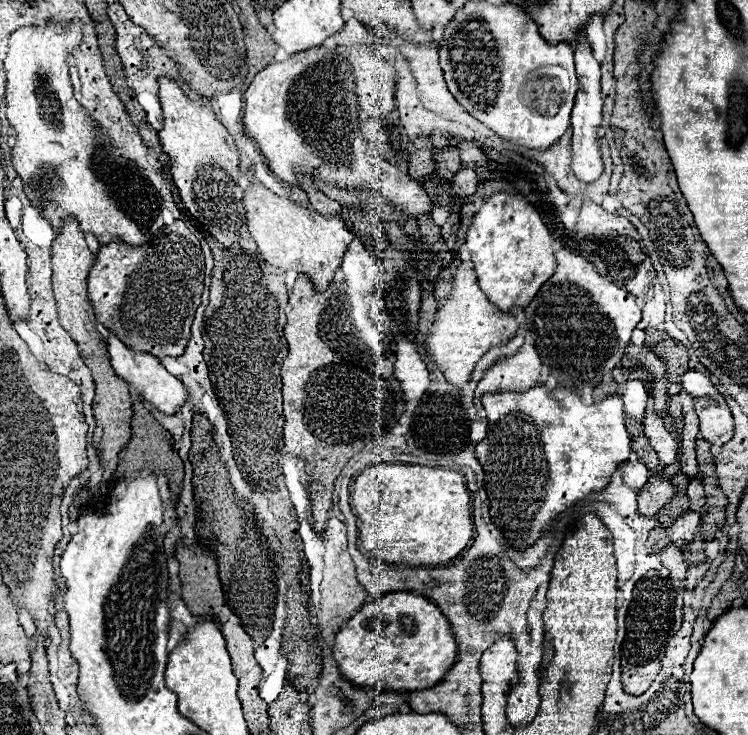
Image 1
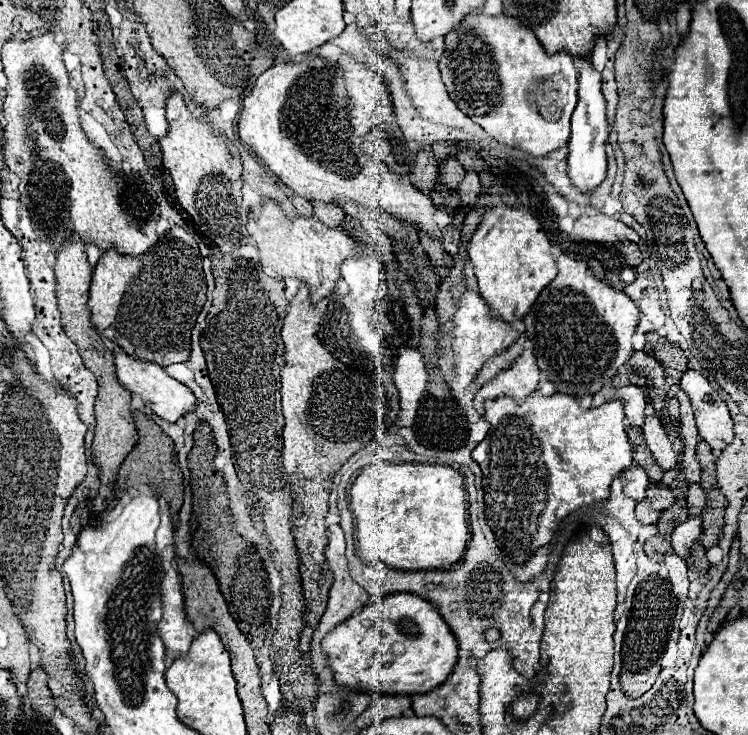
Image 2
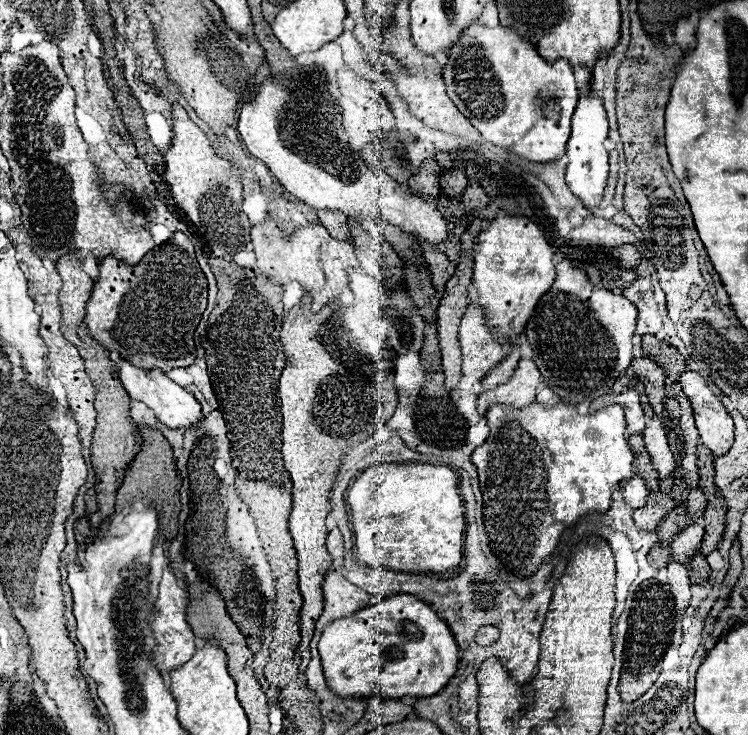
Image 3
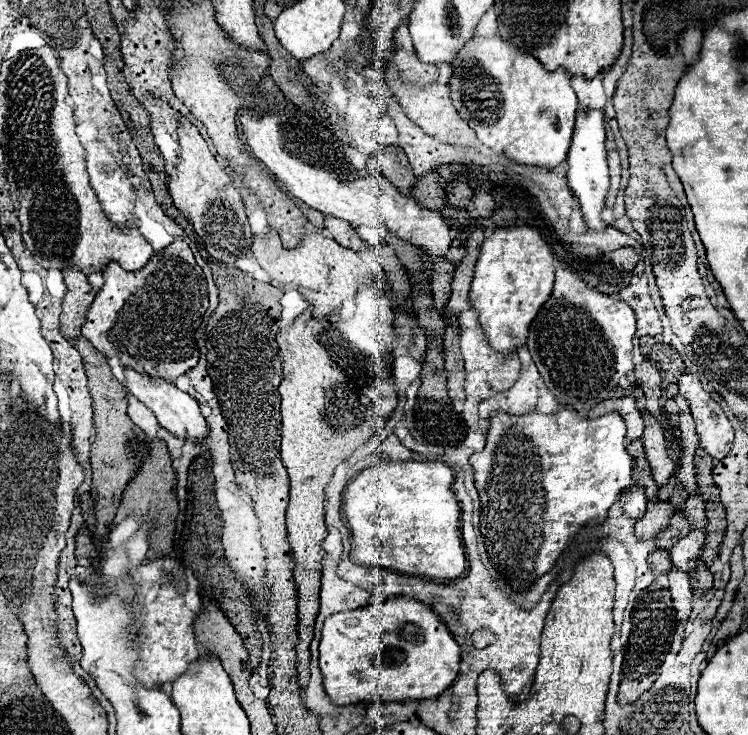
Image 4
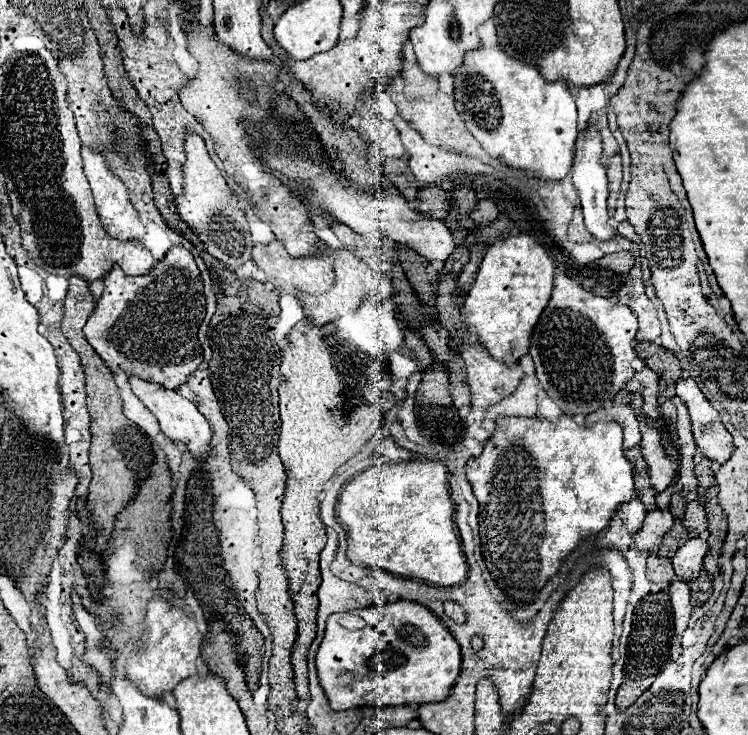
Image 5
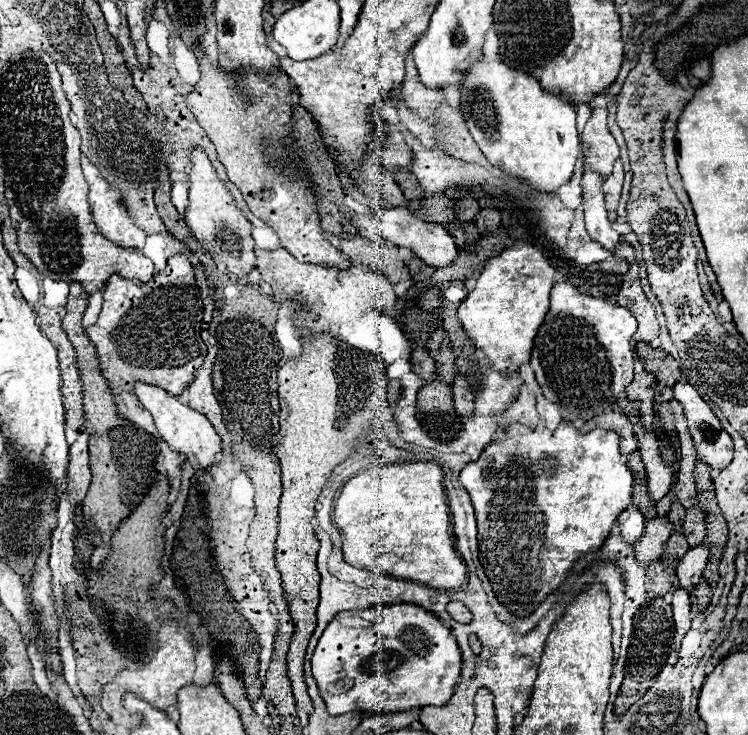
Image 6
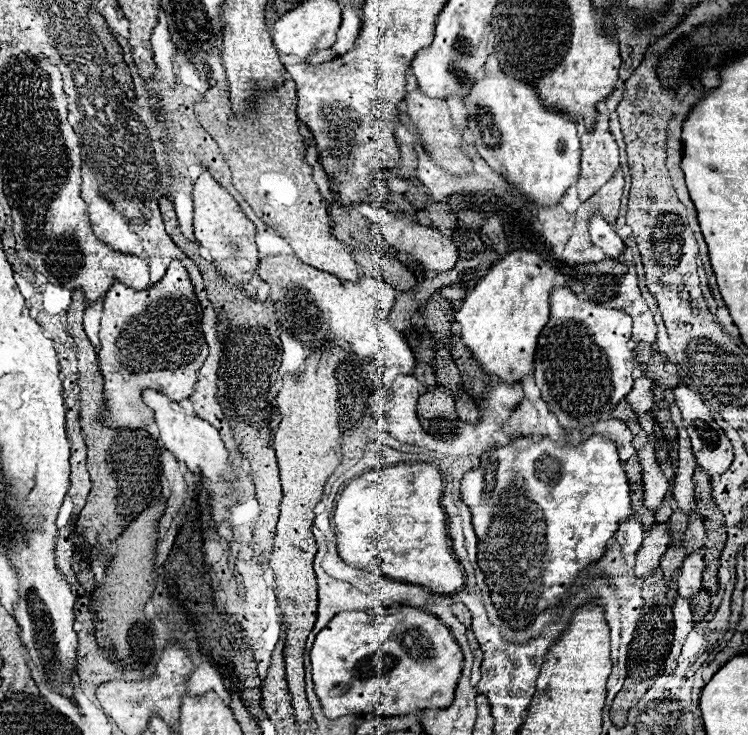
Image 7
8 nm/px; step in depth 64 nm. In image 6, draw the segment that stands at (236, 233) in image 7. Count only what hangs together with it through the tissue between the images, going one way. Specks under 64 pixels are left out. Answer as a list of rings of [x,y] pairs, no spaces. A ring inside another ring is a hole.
[[[200,146],[192,150],[190,160],[192,160],[192,168],[188,174],[190,190],[188,190],[188,206],[184,212],[184,220],[192,228],[192,234],[202,242],[202,246],[210,252],[210,256],[216,262],[222,262],[230,274],[244,276],[254,268],[254,240],[250,236],[252,226],[244,218],[242,210],[236,206],[230,190],[222,184],[214,166],[210,164],[208,156]]]

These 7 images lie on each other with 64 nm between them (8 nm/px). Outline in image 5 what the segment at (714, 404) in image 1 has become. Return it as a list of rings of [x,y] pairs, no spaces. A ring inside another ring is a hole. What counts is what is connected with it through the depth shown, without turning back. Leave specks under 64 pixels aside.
[[[680,378],[676,382],[676,396],[680,396],[688,406],[698,450],[708,456],[708,460],[724,464],[732,454],[732,436],[726,430],[720,412],[706,400],[692,378]]]

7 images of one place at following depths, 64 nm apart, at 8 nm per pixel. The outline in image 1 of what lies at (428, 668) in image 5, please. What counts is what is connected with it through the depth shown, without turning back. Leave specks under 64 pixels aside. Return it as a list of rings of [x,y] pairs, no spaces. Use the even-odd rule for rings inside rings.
[[[388,592],[376,602],[364,604],[348,622],[348,628],[336,634],[332,646],[334,660],[338,662],[340,674],[348,676],[358,686],[370,686],[380,690],[426,690],[438,684],[456,662],[458,644],[454,640],[448,618],[428,598],[412,592]]]

